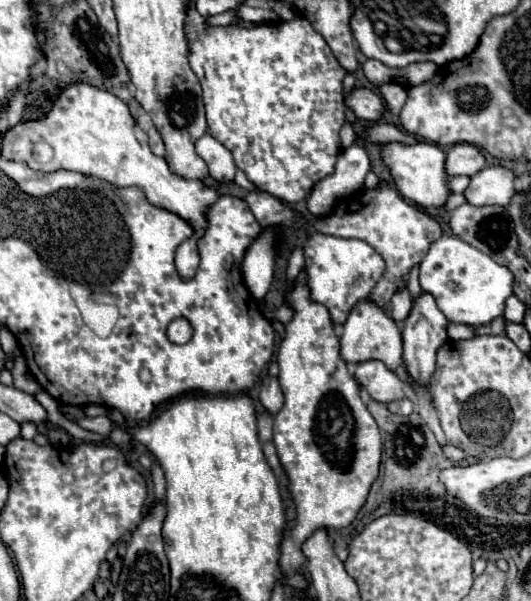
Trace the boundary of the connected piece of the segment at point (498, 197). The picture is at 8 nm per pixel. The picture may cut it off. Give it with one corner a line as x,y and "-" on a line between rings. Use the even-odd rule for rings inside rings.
489,165
471,177
465,197
471,205
507,205
515,195
515,173
501,165

